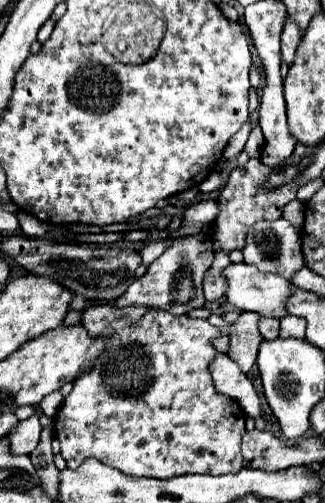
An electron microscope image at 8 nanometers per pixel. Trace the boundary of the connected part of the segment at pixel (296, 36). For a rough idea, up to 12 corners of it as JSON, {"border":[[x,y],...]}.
{"border":[[287,18],[281,34],[283,62],[291,64],[301,34]]}

